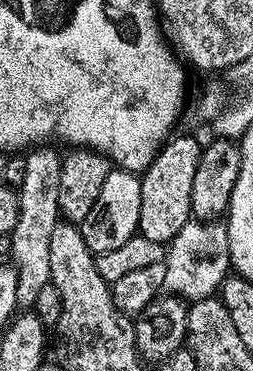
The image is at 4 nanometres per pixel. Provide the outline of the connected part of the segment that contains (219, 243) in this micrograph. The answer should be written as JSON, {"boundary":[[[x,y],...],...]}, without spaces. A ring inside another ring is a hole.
{"boundary":[[[192,220],[173,236],[173,240],[166,243],[165,263],[167,266],[166,289],[170,293],[186,300],[188,303],[201,301],[202,298],[210,298],[222,287],[224,279],[229,276],[232,269],[229,256],[229,232],[226,225],[219,220]]]}

